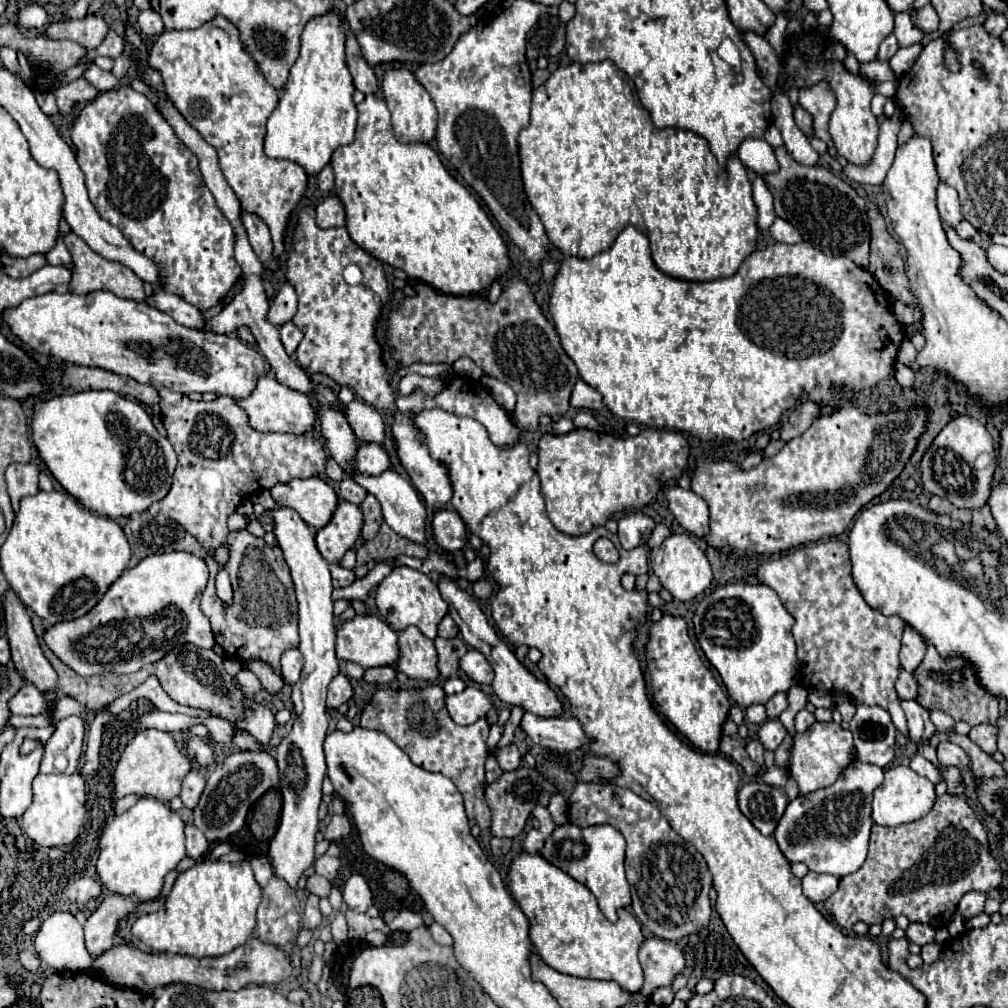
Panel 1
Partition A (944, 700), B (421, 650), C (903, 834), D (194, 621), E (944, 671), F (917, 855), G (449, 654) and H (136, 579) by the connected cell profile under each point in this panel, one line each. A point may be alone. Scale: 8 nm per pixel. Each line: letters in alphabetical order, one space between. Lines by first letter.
A E
B
C F
D H
G

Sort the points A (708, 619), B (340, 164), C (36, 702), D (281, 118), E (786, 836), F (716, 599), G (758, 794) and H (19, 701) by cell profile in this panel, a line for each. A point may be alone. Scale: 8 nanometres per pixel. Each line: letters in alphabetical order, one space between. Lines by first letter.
A F
B
C H
D
E
G

